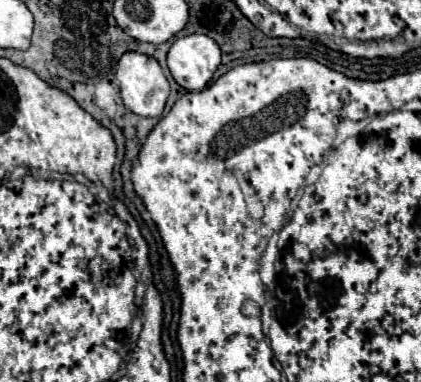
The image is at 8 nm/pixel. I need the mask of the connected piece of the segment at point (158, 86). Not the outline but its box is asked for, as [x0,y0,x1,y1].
[115,52,169,118]

